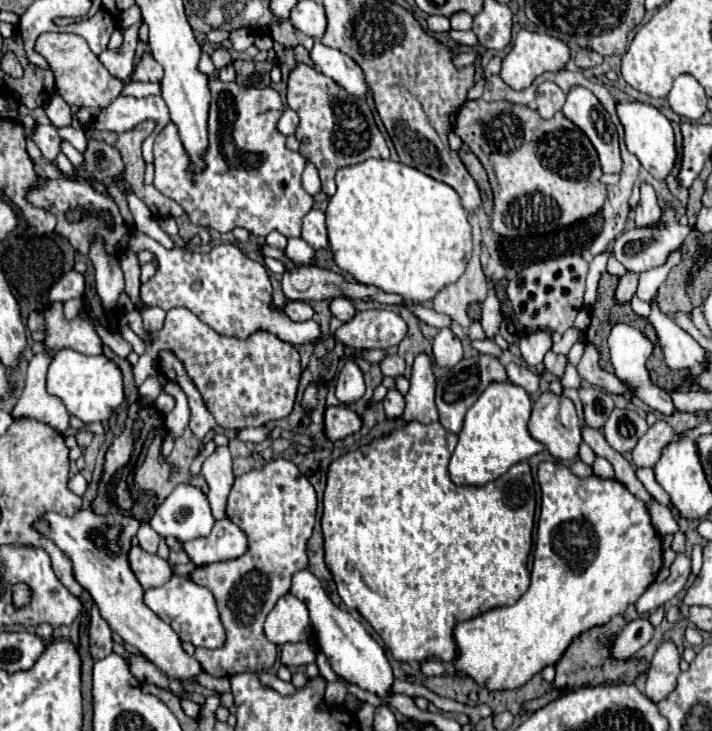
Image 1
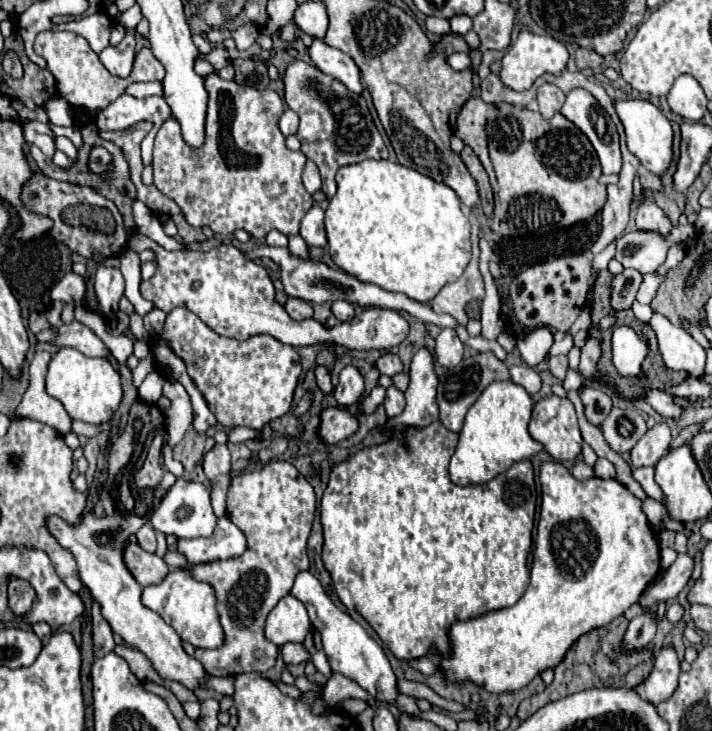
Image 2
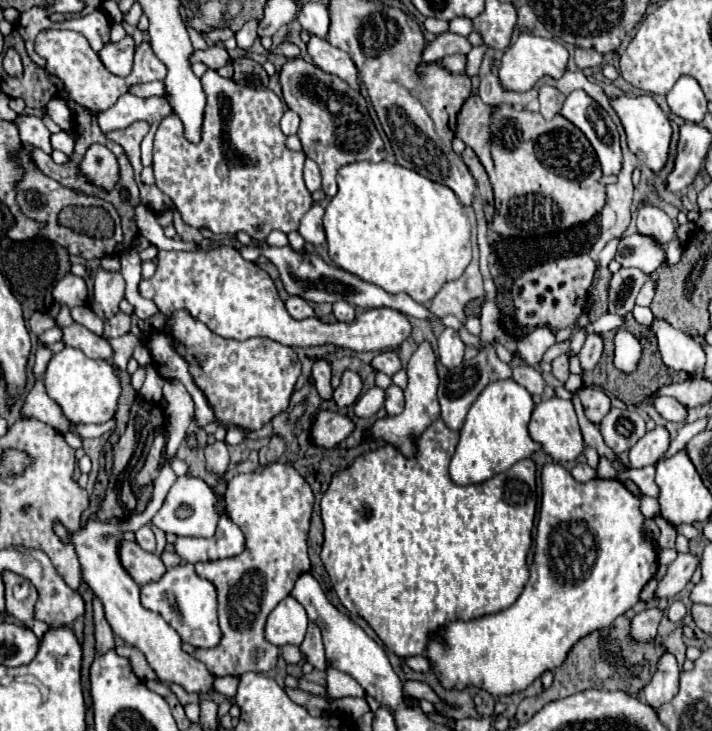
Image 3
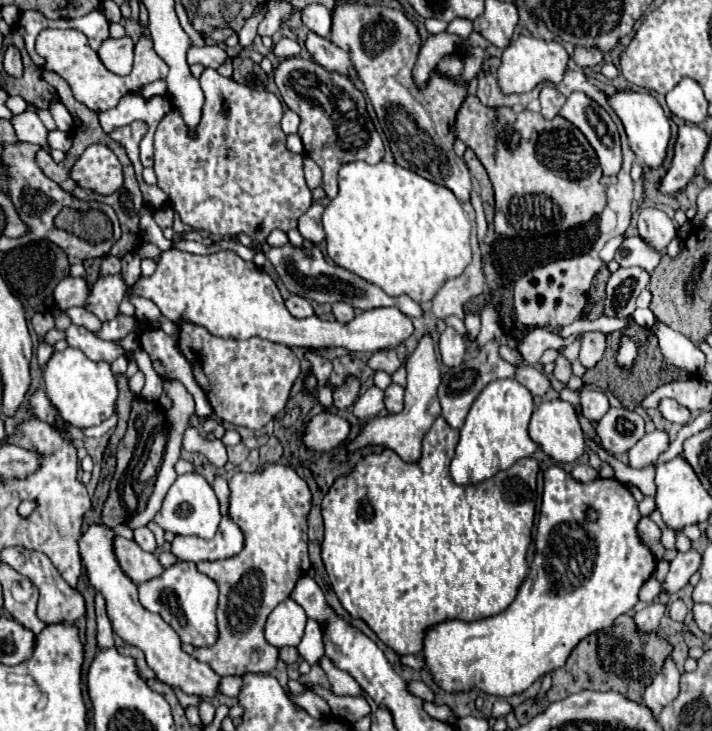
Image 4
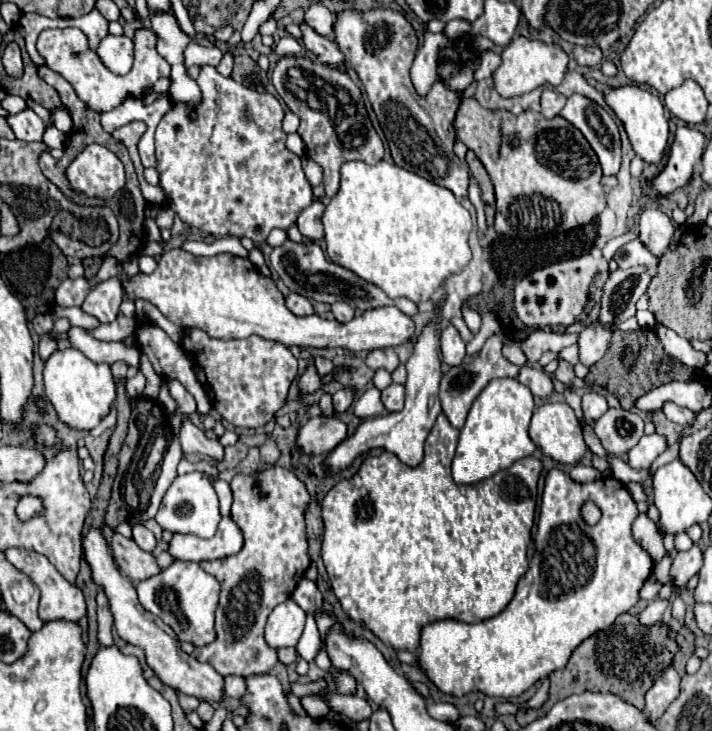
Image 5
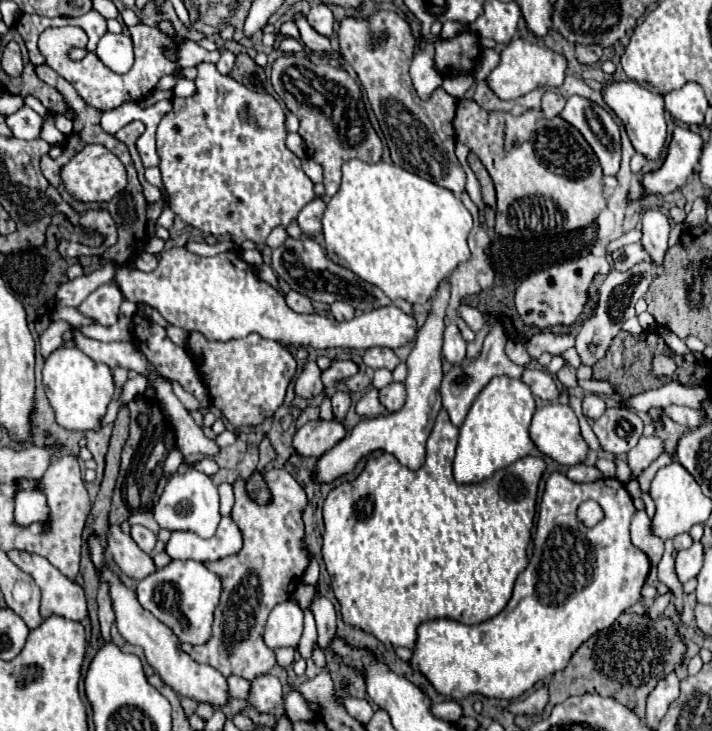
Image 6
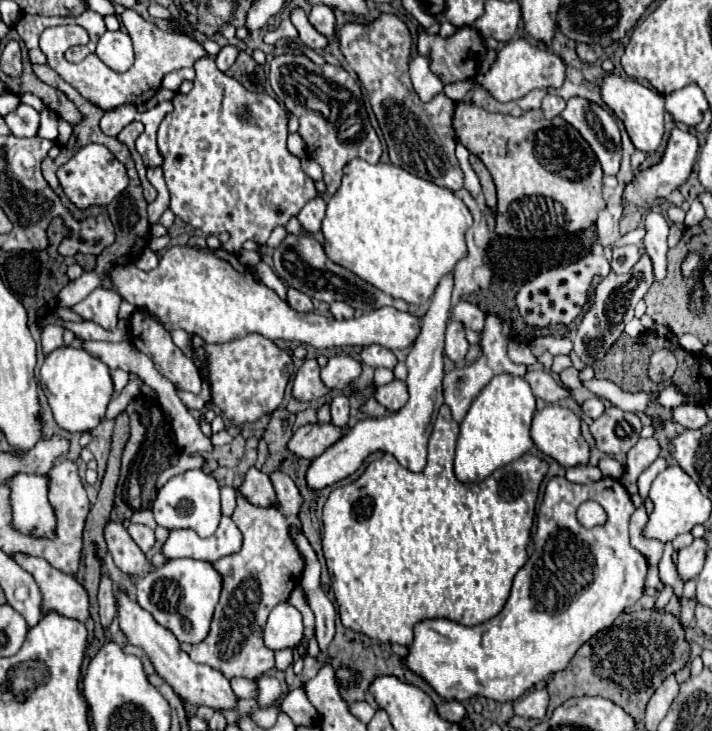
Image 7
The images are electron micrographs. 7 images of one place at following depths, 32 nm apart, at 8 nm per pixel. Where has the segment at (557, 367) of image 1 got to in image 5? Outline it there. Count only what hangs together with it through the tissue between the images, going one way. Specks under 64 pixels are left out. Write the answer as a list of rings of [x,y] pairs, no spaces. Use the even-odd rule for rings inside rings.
[[[558,358],[560,360],[560,364],[558,364],[558,370],[554,372],[554,376],[564,384],[564,386],[570,386],[570,382],[572,382],[572,378],[574,378],[574,368],[566,362],[566,360],[562,360],[562,358]]]

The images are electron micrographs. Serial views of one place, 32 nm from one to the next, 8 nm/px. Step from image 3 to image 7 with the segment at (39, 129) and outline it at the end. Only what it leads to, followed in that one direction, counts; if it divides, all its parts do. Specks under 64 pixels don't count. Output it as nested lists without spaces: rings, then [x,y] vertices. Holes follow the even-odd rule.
[[[20,104],[12,114],[6,116],[6,124],[8,128],[12,130],[14,136],[20,136],[20,138],[32,138],[38,134],[38,126],[40,126],[40,114],[26,106],[26,104]]]

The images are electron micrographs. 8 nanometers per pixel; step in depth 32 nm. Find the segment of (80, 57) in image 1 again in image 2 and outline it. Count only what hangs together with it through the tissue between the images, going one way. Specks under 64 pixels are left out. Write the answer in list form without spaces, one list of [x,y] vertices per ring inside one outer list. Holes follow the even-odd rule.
[[[52,30],[42,32],[36,38],[34,50],[48,62],[48,70],[56,78],[60,96],[74,108],[102,110],[108,104],[112,104],[126,90],[126,80],[108,74],[99,57],[88,46],[88,42],[74,32],[52,32]]]

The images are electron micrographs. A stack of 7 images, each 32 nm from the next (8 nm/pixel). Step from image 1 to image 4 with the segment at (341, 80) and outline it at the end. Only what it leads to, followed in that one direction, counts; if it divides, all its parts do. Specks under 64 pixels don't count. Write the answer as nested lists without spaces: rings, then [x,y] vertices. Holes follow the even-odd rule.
[[[308,32],[306,48],[312,54],[312,60],[316,64],[320,64],[324,70],[342,74],[342,76],[352,80],[354,66],[350,62],[350,56],[344,50],[340,50],[338,46],[334,46],[328,38],[322,38],[322,36],[314,34],[314,32]]]

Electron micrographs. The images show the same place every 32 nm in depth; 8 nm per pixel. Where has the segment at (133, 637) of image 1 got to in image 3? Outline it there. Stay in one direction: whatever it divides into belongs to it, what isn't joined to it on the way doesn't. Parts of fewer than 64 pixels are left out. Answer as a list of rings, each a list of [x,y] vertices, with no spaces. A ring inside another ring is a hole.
[[[164,464],[162,474],[158,476],[158,480],[154,484],[152,502],[148,504],[144,514],[128,514],[122,520],[106,520],[106,522],[88,520],[86,526],[82,526],[74,534],[68,532],[60,522],[56,522],[54,532],[60,536],[60,540],[64,540],[64,544],[72,544],[76,548],[76,556],[78,556],[80,570],[82,570],[82,580],[92,588],[94,596],[100,598],[100,602],[104,606],[104,616],[106,616],[108,624],[112,626],[114,634],[118,634],[126,644],[142,650],[148,664],[152,666],[152,670],[158,674],[158,678],[162,682],[168,682],[168,684],[176,682],[188,692],[210,692],[214,676],[208,672],[208,668],[200,660],[196,660],[194,656],[190,656],[182,650],[178,632],[172,626],[168,626],[160,614],[154,614],[140,604],[140,586],[132,580],[132,576],[124,570],[124,566],[120,562],[122,534],[128,530],[136,532],[140,526],[148,524],[152,520],[152,516],[158,512],[158,508],[162,506],[168,490],[174,482],[176,482],[176,474],[170,470],[168,464]]]

